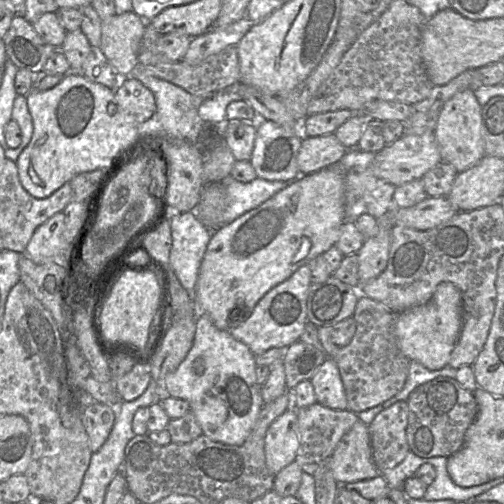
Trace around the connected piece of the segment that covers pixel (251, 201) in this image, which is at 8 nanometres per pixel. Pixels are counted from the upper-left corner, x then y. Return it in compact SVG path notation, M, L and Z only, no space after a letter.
M231 176L224 178L221 183L227 194L223 225L228 225L246 212L257 208L289 185L289 182L268 181L260 178L249 183L241 183Z

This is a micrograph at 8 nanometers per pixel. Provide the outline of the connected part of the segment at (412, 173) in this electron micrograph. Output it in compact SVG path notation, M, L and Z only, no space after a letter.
M426 132L422 135L404 134L396 142L386 145L375 154L372 171L376 178L398 187L413 180L420 180L426 172L440 162L442 158L434 132Z

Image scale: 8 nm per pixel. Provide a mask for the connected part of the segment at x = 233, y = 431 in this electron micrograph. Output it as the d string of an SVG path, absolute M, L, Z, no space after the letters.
M199 312L192 347L179 366L166 375L165 386L171 397L189 403L190 411L206 437L228 445L241 445L249 436L264 404L262 386L256 381L256 366L255 355L246 344L236 340L228 331L217 328L208 315Z

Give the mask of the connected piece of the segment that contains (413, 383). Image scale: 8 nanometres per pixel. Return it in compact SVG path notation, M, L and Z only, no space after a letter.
M411 361L408 371L408 376L403 388L393 397L382 403L382 410L389 408L398 401L407 401L411 392L418 386L436 379L438 377L455 378L457 369L446 366L440 370L429 370L419 362Z

